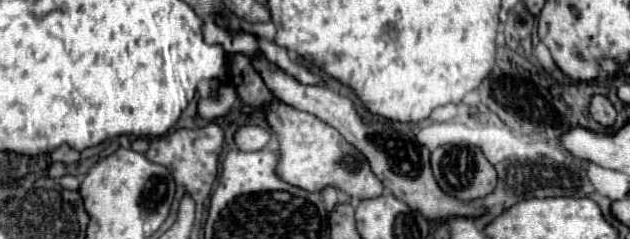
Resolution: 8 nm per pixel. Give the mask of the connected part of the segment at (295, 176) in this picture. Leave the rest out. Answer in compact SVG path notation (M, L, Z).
M282 100L266 104L264 116L270 130L278 138L280 160L276 164L276 176L280 180L308 192L320 192L326 186L332 186L342 190L352 200L368 200L382 194L384 186L380 186L380 180L372 174L364 154L346 142L346 138L330 124L322 122L314 114L296 110Z

